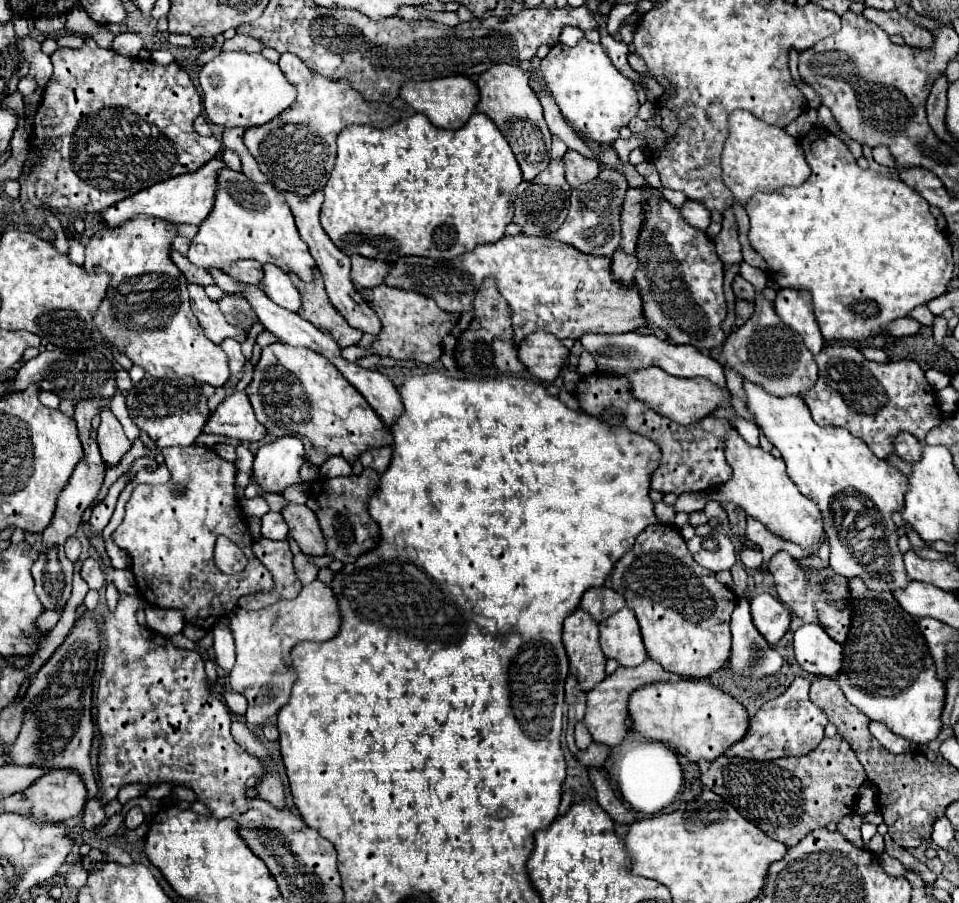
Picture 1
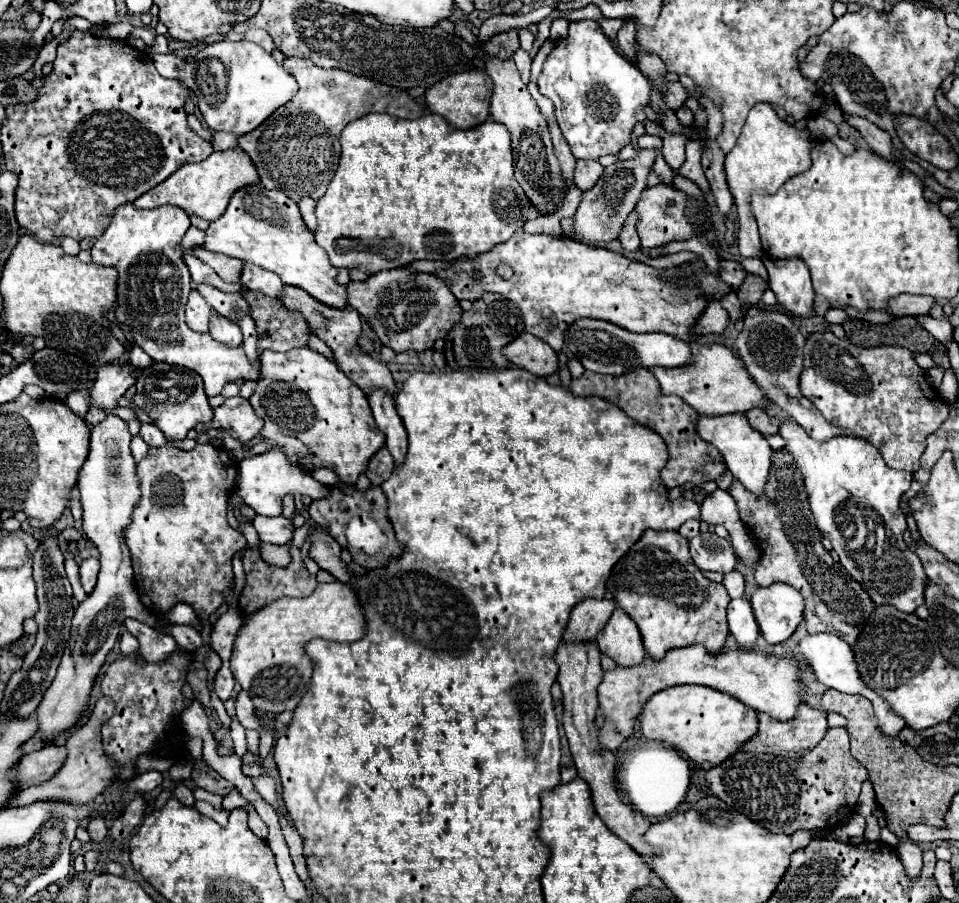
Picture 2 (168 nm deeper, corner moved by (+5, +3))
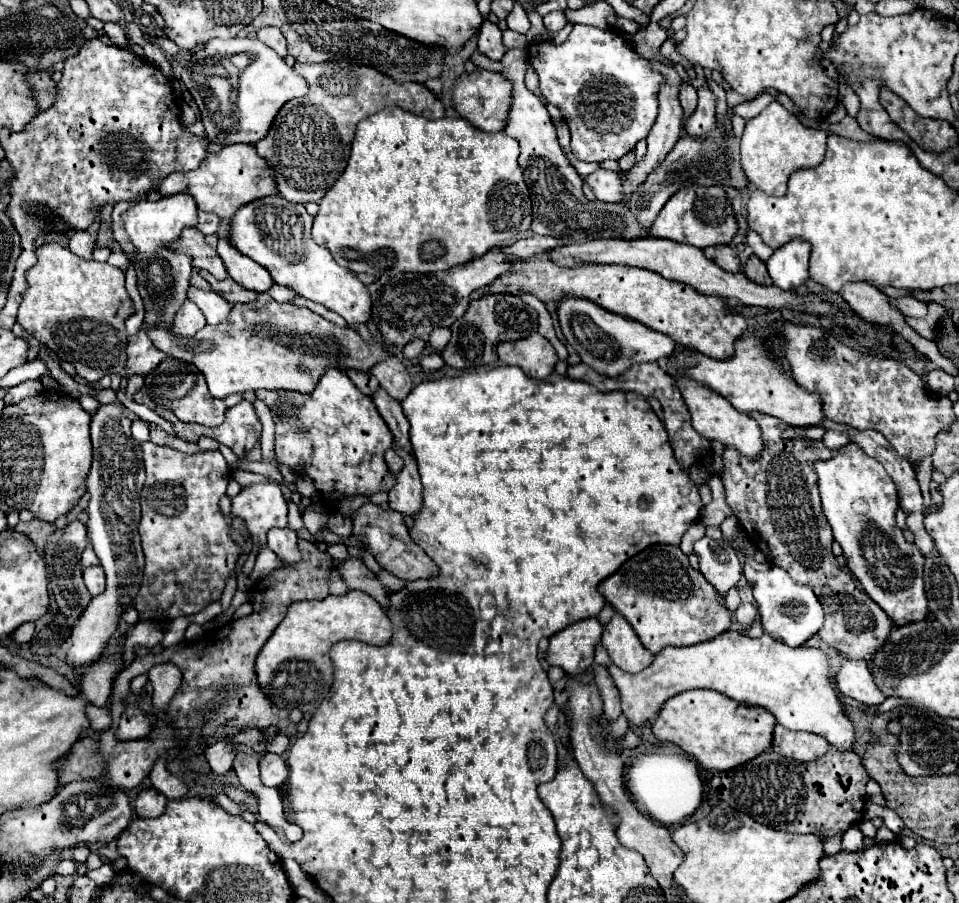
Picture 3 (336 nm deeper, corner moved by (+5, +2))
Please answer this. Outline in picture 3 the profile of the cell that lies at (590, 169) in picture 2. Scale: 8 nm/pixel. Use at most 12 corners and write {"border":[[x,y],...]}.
{"border":[[598,168],[584,182],[598,200],[618,202],[618,172]]}

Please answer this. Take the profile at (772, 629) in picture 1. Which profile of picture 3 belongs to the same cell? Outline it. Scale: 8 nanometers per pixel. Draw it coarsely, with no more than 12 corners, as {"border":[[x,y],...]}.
{"border":[[746,558],[766,634],[802,646],[824,624],[808,586]]}

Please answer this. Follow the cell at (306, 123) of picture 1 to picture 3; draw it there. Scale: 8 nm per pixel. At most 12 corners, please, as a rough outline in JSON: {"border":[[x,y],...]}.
{"border":[[294,64],[308,94],[254,144],[278,194],[320,202],[356,124],[398,106],[442,118],[416,82],[368,66]]}

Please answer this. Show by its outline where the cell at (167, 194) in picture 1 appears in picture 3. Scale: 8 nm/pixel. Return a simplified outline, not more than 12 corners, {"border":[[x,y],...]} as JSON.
{"border":[[228,144],[160,196],[188,194],[220,220],[276,194],[250,144]]}

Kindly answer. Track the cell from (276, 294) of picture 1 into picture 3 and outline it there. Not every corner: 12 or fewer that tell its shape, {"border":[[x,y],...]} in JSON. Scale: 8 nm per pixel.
{"border":[[222,220],[218,254],[240,286],[264,292],[274,284],[270,272],[228,244]]}

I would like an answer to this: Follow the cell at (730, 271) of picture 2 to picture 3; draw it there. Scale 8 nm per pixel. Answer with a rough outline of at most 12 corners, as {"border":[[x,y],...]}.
{"border":[[730,244],[704,248],[706,258],[726,272],[740,272]]}

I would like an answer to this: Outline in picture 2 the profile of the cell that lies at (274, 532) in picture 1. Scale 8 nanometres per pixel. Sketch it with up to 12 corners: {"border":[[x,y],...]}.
{"border":[[256,515],[260,541],[286,545],[294,525],[286,517]]}

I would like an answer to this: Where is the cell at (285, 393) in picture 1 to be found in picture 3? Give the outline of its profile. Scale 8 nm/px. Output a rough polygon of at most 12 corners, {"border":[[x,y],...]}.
{"border":[[326,368],[312,394],[256,390],[278,462],[328,504],[392,488],[392,434]]}

